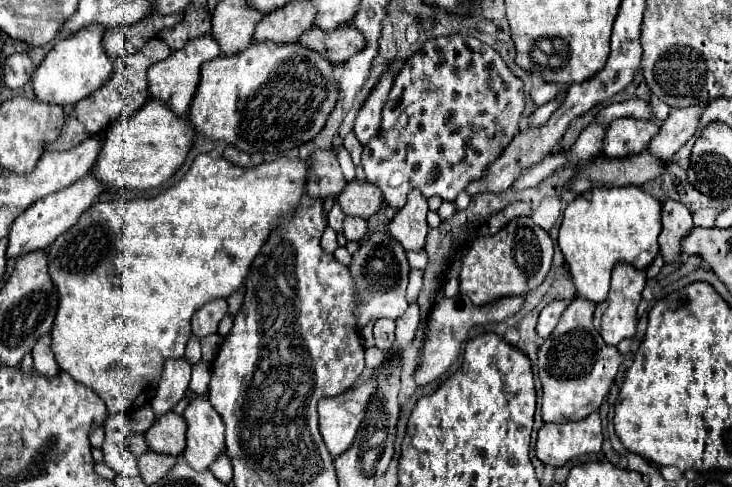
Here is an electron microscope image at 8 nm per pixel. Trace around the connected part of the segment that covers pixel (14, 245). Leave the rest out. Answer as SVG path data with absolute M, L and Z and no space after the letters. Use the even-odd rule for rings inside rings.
M83 176L77 182L73 182L71 186L37 200L33 206L29 206L25 212L21 212L15 218L15 224L11 224L9 234L7 234L5 256L7 258L21 258L29 252L45 250L61 232L65 232L67 228L77 224L79 216L93 204L93 200L101 194L101 190L103 190L101 184L93 176Z

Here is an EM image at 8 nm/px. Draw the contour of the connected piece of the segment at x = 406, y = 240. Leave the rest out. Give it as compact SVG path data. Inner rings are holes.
M411 192L411 196L407 196L407 204L393 216L389 224L389 234L397 242L401 242L405 250L421 250L429 232L427 212L427 198L419 196L419 192Z

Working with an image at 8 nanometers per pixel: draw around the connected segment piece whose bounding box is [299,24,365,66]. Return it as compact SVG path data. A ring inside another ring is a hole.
M347 24L333 32L311 28L299 38L299 44L311 48L313 52L319 52L321 56L327 56L327 60L331 60L333 66L339 66L365 46L365 38L363 34L359 34L359 30Z

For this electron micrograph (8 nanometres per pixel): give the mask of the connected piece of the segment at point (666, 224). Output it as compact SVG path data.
M667 198L661 202L661 224L663 230L659 234L659 246L665 262L673 262L679 258L679 240L693 228L691 212L685 204Z

